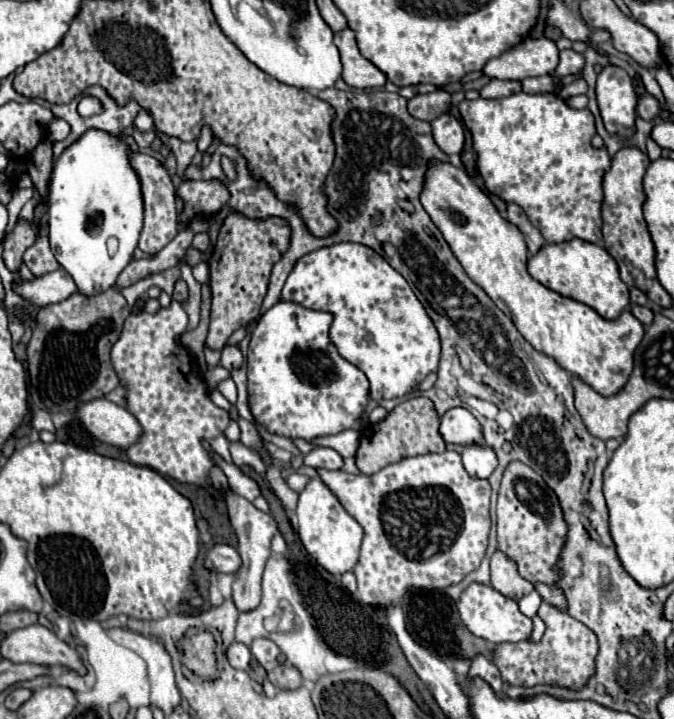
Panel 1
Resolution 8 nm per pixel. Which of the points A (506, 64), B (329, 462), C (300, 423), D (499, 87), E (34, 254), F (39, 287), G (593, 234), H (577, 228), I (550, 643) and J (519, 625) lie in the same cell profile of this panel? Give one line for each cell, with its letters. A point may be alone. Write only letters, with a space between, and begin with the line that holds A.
A
B
C
D
E
F
G H
I
J

